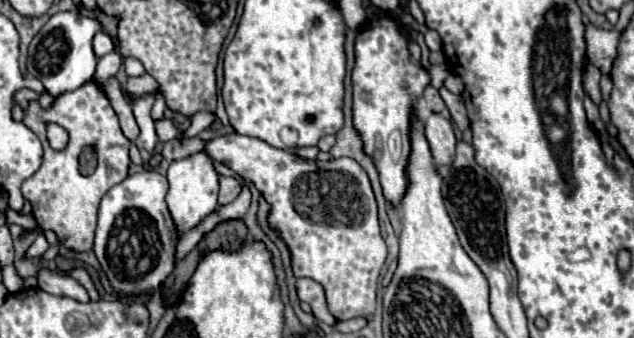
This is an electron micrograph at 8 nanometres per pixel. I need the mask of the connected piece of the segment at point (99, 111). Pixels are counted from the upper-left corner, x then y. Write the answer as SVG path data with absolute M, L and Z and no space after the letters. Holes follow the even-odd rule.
M93 78L73 92L59 94L53 104L43 110L37 100L31 100L25 108L23 124L33 130L43 142L43 162L39 170L25 180L21 186L23 196L33 206L33 216L43 230L53 230L59 240L73 250L87 252L93 248L95 226L97 226L97 208L105 192L125 180L129 168L129 146L131 142L123 136L115 110L111 108L109 98L105 96L99 82ZM45 122L55 122L67 130L69 142L65 150L49 150ZM89 148L95 152L97 164L93 174L81 174L81 154Z

